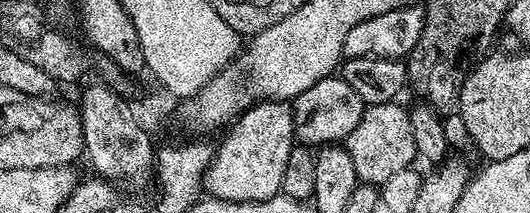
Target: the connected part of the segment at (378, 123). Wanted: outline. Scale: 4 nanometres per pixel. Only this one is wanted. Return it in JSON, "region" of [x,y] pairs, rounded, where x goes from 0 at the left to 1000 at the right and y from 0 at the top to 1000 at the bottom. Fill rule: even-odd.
{"region":[[[753,479],[706,484],[687,507],[683,568],[668,601],[645,685],[668,756],[668,812],[681,859],[715,869],[730,850],[742,812],[779,779],[789,732],[781,681],[781,592],[774,577],[772,507],[753,502]]]}

